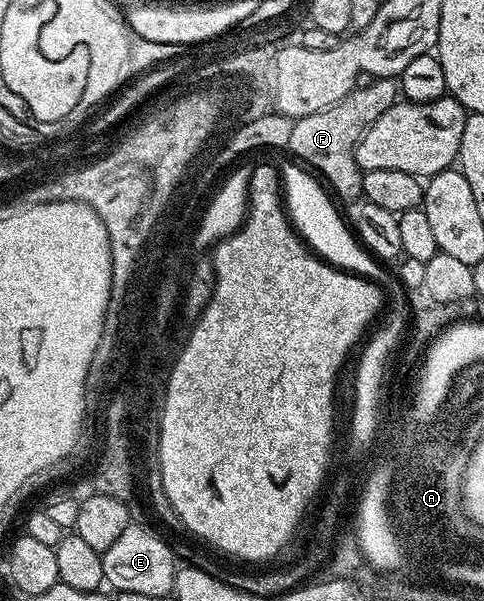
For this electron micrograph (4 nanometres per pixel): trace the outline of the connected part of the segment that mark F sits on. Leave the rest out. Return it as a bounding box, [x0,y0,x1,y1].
[290,77,400,199]

